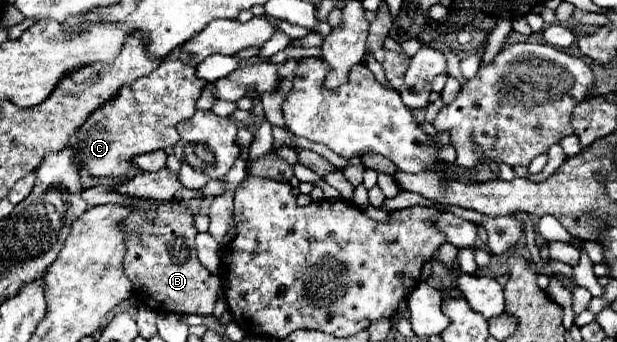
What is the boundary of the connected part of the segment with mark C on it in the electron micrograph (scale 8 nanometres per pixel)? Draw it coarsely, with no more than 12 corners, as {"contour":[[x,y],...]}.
{"contour":[[164,61],[68,143],[90,177],[126,179],[174,147],[206,81]]}

